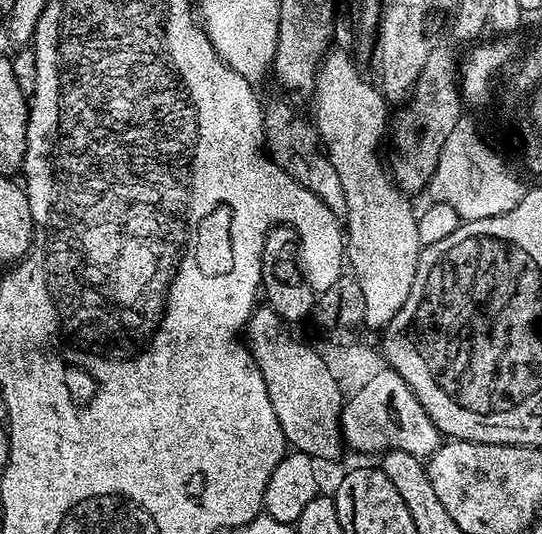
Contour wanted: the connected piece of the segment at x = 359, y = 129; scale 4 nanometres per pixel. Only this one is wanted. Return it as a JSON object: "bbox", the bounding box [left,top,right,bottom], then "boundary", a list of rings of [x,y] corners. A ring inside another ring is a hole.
{"bbox":[314,49,422,329],"boundary":[[[336,49],[329,50],[320,62],[320,68],[316,70],[315,95],[314,126],[330,165],[334,165],[334,170],[342,181],[342,193],[346,193],[346,263],[349,268],[352,266],[351,274],[362,289],[362,298],[365,301],[364,325],[368,329],[383,329],[396,316],[398,309],[406,305],[406,297],[410,297],[410,285],[414,285],[414,273],[418,269],[422,250],[416,224],[417,212],[412,212],[412,207],[408,204],[409,196],[397,187],[382,158],[382,151],[380,155],[380,146],[383,143],[385,146],[386,132],[390,127],[390,107],[384,95],[360,76],[351,57]]]}

